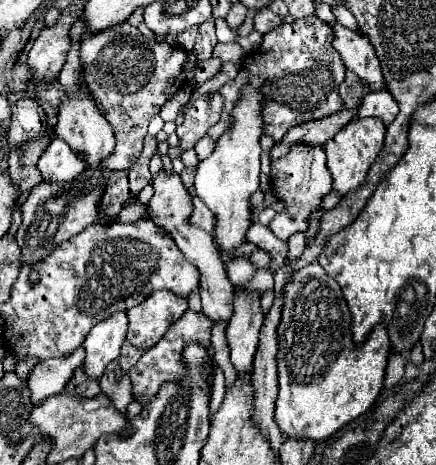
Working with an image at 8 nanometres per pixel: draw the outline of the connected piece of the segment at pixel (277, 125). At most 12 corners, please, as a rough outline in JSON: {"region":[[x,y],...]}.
{"region":[[316,16],[264,34],[220,88],[220,122],[194,146],[202,162],[228,130],[248,76],[266,78],[264,132],[340,110],[346,68]]}

